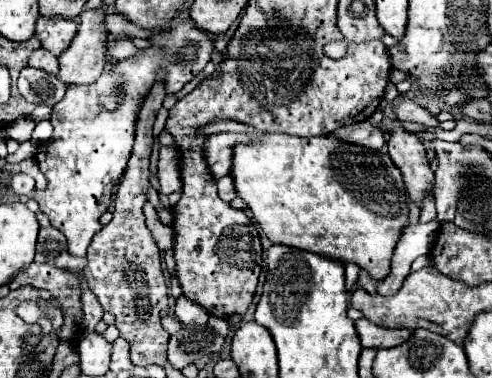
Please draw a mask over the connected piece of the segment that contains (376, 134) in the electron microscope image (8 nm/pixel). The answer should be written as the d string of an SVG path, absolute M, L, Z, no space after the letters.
M360 121L360 123L340 127L332 131L332 135L344 143L362 145L368 149L382 149L384 145L384 133L378 127L374 127L370 121Z

